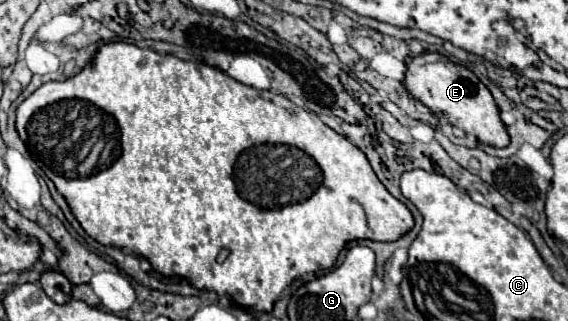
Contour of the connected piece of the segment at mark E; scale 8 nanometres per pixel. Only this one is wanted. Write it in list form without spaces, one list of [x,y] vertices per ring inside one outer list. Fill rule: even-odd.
[[[424,52],[412,56],[406,64],[404,86],[416,100],[426,104],[432,112],[444,114],[452,126],[462,128],[466,134],[476,136],[480,142],[490,144],[494,148],[504,148],[510,142],[490,90],[476,78],[472,70],[450,62],[446,56],[438,52]]]

